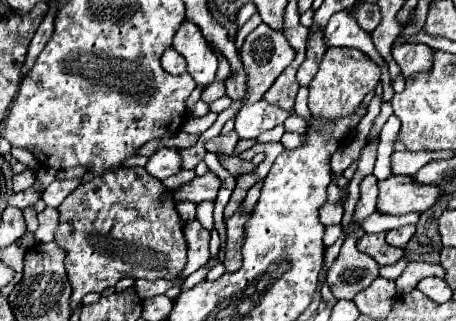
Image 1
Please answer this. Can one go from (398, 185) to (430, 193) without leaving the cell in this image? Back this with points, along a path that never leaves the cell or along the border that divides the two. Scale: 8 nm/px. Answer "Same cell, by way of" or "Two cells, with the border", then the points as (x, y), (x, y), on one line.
Same cell, by way of (409, 189)

